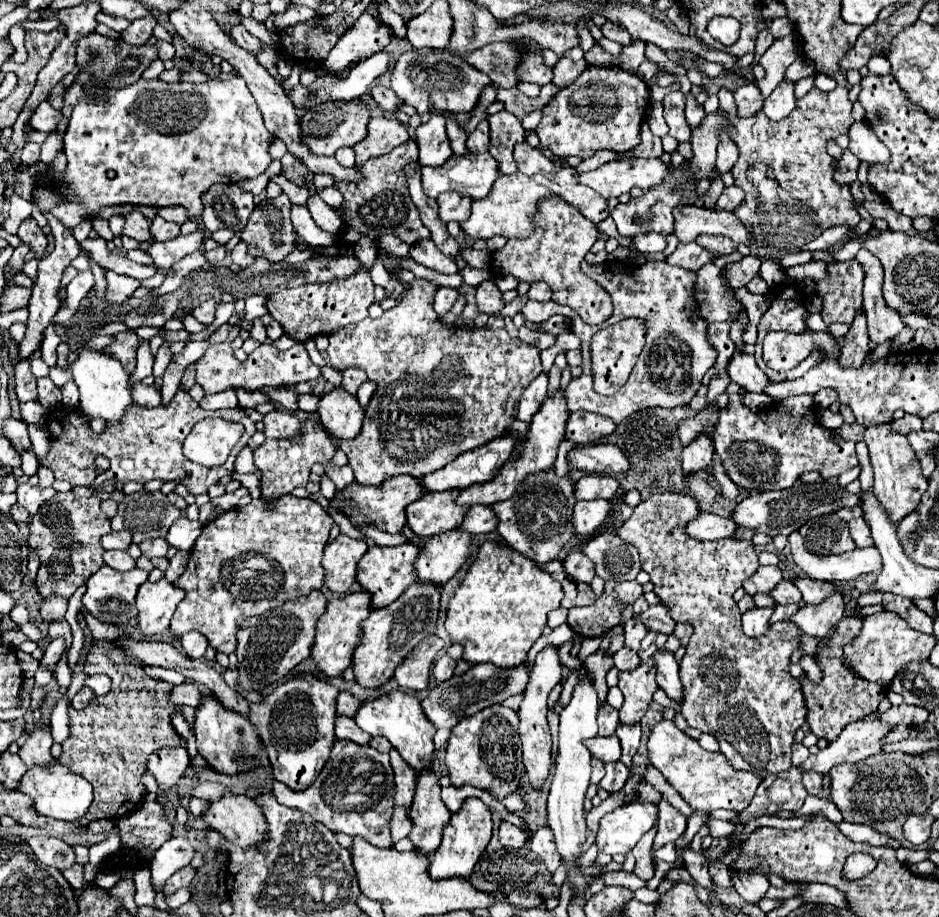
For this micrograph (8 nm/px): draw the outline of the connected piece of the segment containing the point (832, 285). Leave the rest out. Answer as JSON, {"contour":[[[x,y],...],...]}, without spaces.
{"contour":[[[856,259],[828,265],[828,277],[824,281],[816,283],[816,293],[824,299],[822,319],[826,321],[826,325],[854,321],[856,309],[862,307],[862,281],[864,281],[864,269]]]}

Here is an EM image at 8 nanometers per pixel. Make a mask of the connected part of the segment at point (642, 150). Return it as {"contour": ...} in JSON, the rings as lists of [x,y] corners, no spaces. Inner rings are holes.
{"contour":[[[642,121],[640,127],[640,145],[636,149],[630,149],[628,153],[618,153],[620,157],[660,157],[662,155],[662,141],[660,137],[652,135],[648,121]]]}

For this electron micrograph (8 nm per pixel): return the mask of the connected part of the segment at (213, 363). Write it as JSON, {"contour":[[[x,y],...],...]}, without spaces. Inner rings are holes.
{"contour":[[[230,343],[210,345],[208,351],[194,363],[196,365],[196,383],[202,385],[206,395],[224,391],[224,389],[246,389],[258,391],[262,387],[280,387],[300,381],[314,381],[320,375],[320,367],[312,363],[304,343],[296,343],[294,347],[280,351],[272,343],[262,343],[246,361],[238,361],[232,353]]]}

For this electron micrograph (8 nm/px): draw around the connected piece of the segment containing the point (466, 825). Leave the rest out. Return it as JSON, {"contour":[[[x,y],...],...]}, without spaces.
{"contour":[[[476,797],[466,799],[462,809],[452,813],[450,823],[444,827],[444,839],[430,859],[430,867],[428,867],[430,877],[434,881],[442,881],[442,879],[448,879],[448,877],[470,879],[478,859],[482,857],[482,853],[486,851],[486,845],[490,843],[490,837],[492,837],[490,809]]]}

